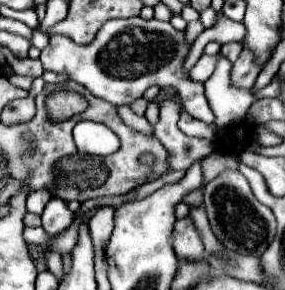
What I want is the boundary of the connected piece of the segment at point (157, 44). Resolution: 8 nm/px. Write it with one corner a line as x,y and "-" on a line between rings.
134,16
108,20
96,34
94,42
88,46
78,46
68,36
52,34
48,46
40,54
40,60
44,70
66,74
68,78
84,84
94,96
114,106
134,102
154,84
160,88
174,86
178,96
184,98
184,108
190,116
206,124
214,124
214,112
210,110
204,96
204,86
182,74
182,62
188,56
188,50
190,46
186,44
184,32
178,32
170,22
160,22
156,18
144,20

